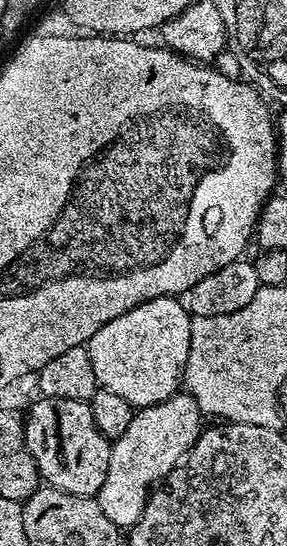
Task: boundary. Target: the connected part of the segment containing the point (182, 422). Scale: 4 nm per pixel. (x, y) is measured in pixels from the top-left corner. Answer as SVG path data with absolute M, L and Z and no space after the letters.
M176 393L160 403L140 407L132 414L129 429L112 442L109 473L97 496L103 518L109 520L112 528L134 527L145 509L147 496L178 463L182 463L191 446L199 440L204 423L204 412L199 410L190 393Z

